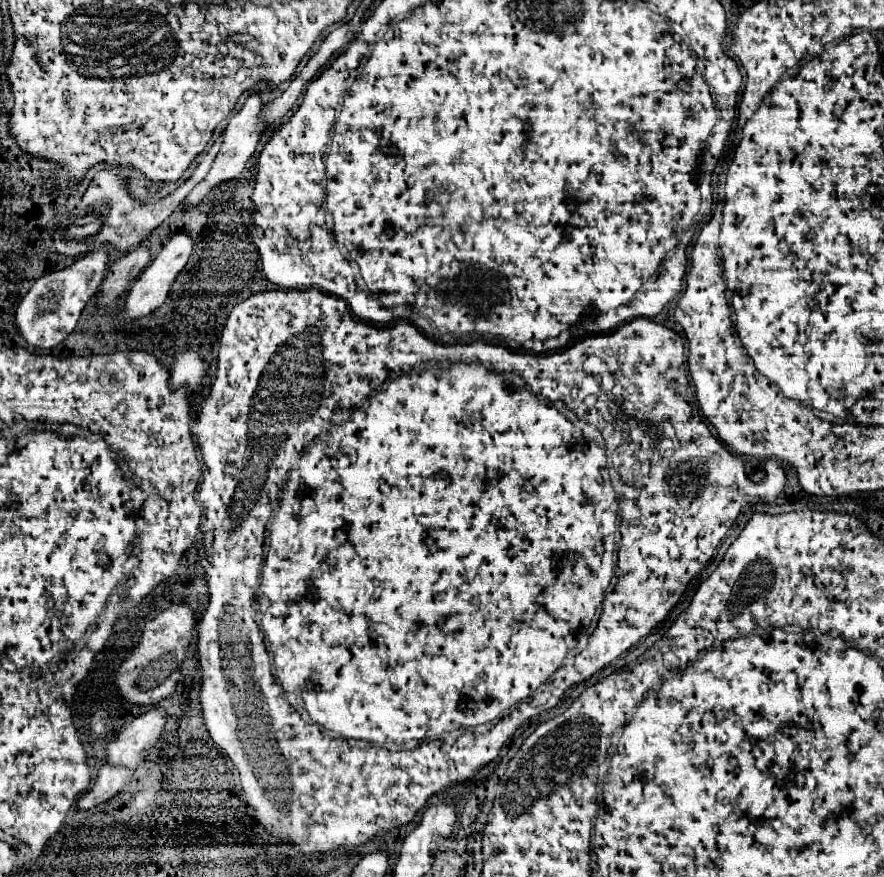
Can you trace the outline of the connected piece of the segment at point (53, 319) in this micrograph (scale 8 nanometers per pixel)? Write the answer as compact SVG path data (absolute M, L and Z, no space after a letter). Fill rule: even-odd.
M99 249L95 253L79 257L73 265L69 265L61 271L53 271L41 279L37 279L15 311L17 333L35 349L57 347L75 329L83 307L97 293L97 289L105 277L107 263L109 263L107 251Z

